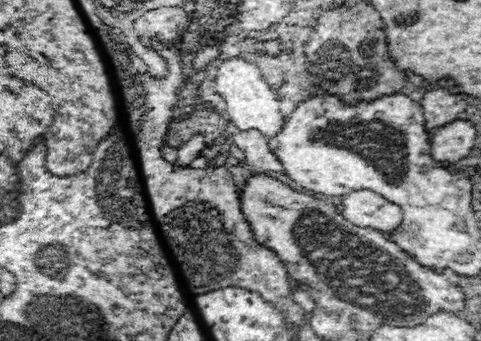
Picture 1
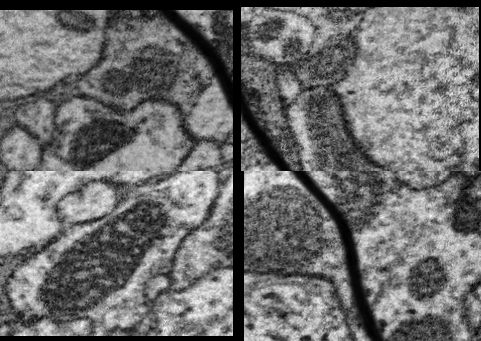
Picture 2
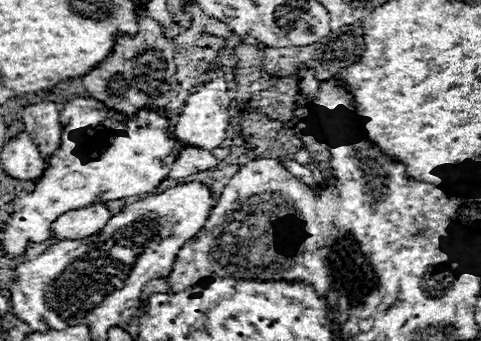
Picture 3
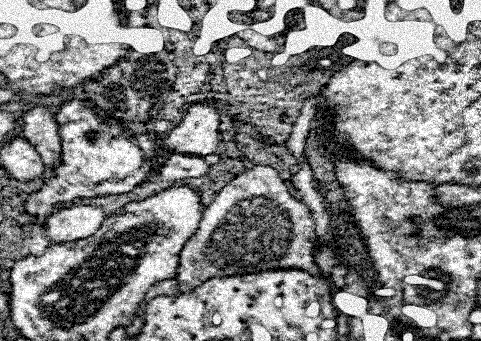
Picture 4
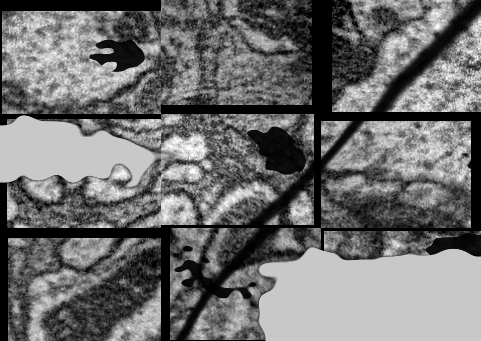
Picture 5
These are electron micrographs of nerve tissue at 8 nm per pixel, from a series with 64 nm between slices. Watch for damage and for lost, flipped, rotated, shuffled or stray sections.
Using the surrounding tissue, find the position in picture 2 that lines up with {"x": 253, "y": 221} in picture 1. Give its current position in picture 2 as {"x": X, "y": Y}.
{"x": 211, "y": 206}

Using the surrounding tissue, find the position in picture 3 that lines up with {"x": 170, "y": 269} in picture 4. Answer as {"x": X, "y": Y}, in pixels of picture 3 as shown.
{"x": 166, "y": 267}

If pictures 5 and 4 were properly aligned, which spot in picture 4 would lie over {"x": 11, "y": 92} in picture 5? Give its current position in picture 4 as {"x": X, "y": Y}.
{"x": 4, "y": 78}

